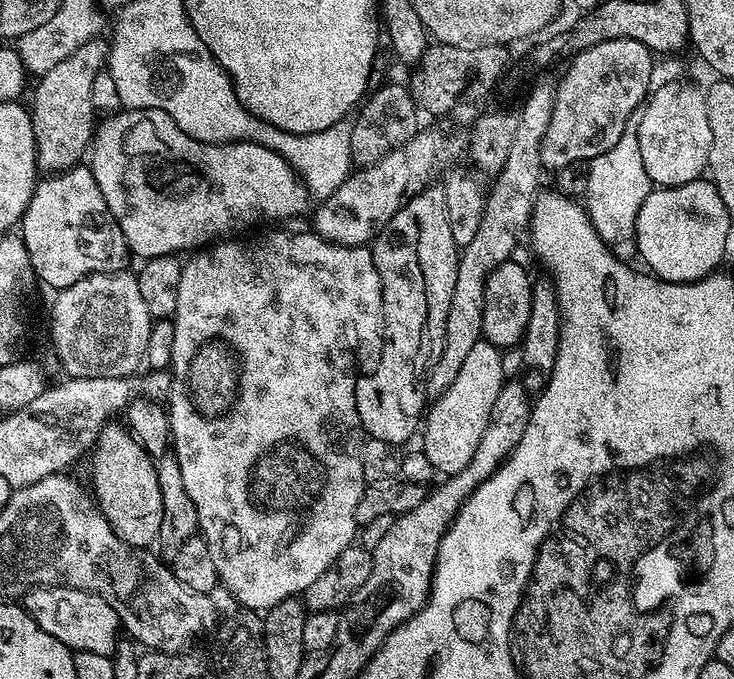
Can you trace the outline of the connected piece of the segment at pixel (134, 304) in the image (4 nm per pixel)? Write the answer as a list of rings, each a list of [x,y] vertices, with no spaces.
[[[131,271],[122,272],[96,272],[92,276],[82,278],[74,282],[74,286],[66,286],[55,293],[56,301],[52,304],[52,348],[56,351],[56,356],[60,359],[60,364],[65,368],[65,373],[74,378],[122,378],[131,376],[137,371],[139,364],[145,363],[146,342],[150,342],[150,330],[154,323],[154,317],[150,310],[146,310],[146,302],[142,298],[142,293],[138,291],[138,282]]]

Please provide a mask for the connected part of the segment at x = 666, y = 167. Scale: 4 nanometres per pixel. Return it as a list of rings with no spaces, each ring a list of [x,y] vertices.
[[[687,79],[659,83],[641,111],[639,146],[651,183],[659,187],[685,185],[706,171],[713,145],[705,91]]]

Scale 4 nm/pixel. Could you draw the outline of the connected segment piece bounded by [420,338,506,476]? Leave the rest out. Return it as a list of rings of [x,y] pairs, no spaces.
[[[481,339],[469,351],[461,371],[451,382],[447,390],[429,405],[422,424],[423,451],[432,468],[441,475],[449,476],[462,470],[474,456],[478,443],[482,440],[483,431],[490,420],[495,399],[506,382],[504,376],[503,353],[496,345]]]

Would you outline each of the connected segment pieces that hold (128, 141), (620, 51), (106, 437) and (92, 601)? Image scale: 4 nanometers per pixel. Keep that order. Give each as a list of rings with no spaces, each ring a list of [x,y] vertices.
[[[129,108],[115,114],[105,115],[97,123],[96,131],[92,137],[90,167],[94,174],[94,182],[98,182],[98,190],[102,190],[102,198],[106,198],[106,206],[110,210],[110,214],[116,219],[126,238],[129,253],[133,257],[140,256],[139,258],[171,256],[184,251],[187,253],[189,250],[199,250],[229,234],[247,233],[252,230],[247,230],[247,228],[254,227],[260,219],[284,220],[287,216],[300,216],[307,210],[308,203],[310,203],[308,188],[303,180],[293,172],[292,167],[286,162],[286,158],[282,158],[274,150],[249,140],[236,140],[233,144],[207,144],[201,140],[195,140],[186,134],[186,130],[182,130],[178,126],[178,122],[174,122],[174,118],[170,118],[170,114],[157,108]]]
[[[598,42],[598,46],[590,46],[575,53],[571,60],[572,65],[565,70],[564,77],[559,77],[556,85],[554,114],[550,114],[550,126],[546,126],[546,138],[542,138],[540,162],[545,169],[559,170],[571,164],[584,164],[616,146],[626,130],[627,120],[645,103],[654,84],[654,54],[649,48],[642,46],[642,42]]]
[[[116,423],[105,424],[90,454],[92,496],[117,538],[132,548],[147,549],[157,541],[161,526],[162,494],[155,463],[127,427]]]
[[[34,588],[22,598],[22,606],[26,611],[32,613],[34,622],[38,622],[38,626],[42,626],[42,630],[46,630],[46,634],[58,638],[58,642],[62,642],[73,652],[89,652],[103,656],[112,656],[115,653],[122,625],[116,607],[110,600],[77,588]]]

